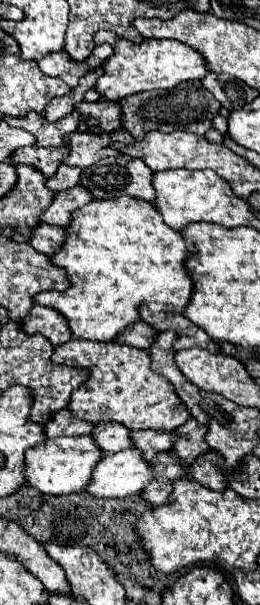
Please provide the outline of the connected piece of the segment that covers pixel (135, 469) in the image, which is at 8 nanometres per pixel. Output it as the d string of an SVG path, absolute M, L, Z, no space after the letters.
M132 447L104 455L92 469L92 481L88 483L86 493L98 499L132 497L150 483L150 477L148 461Z

